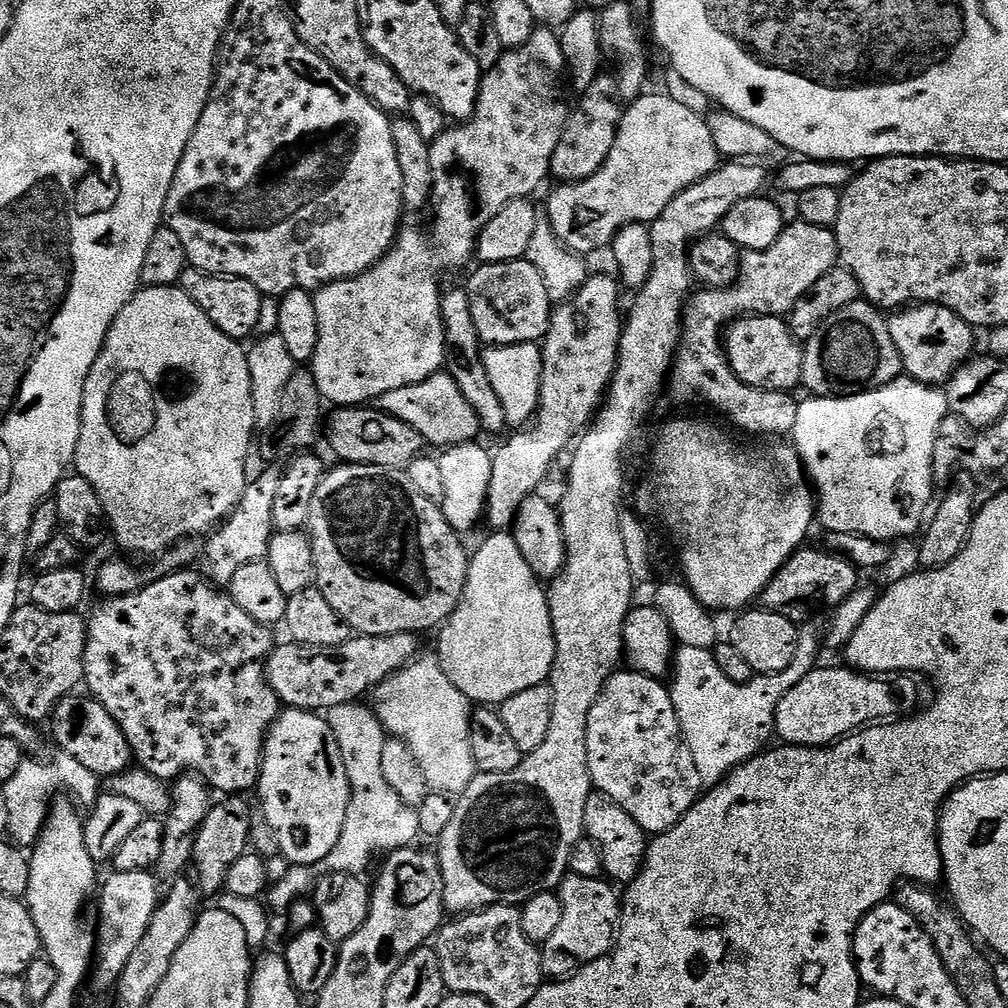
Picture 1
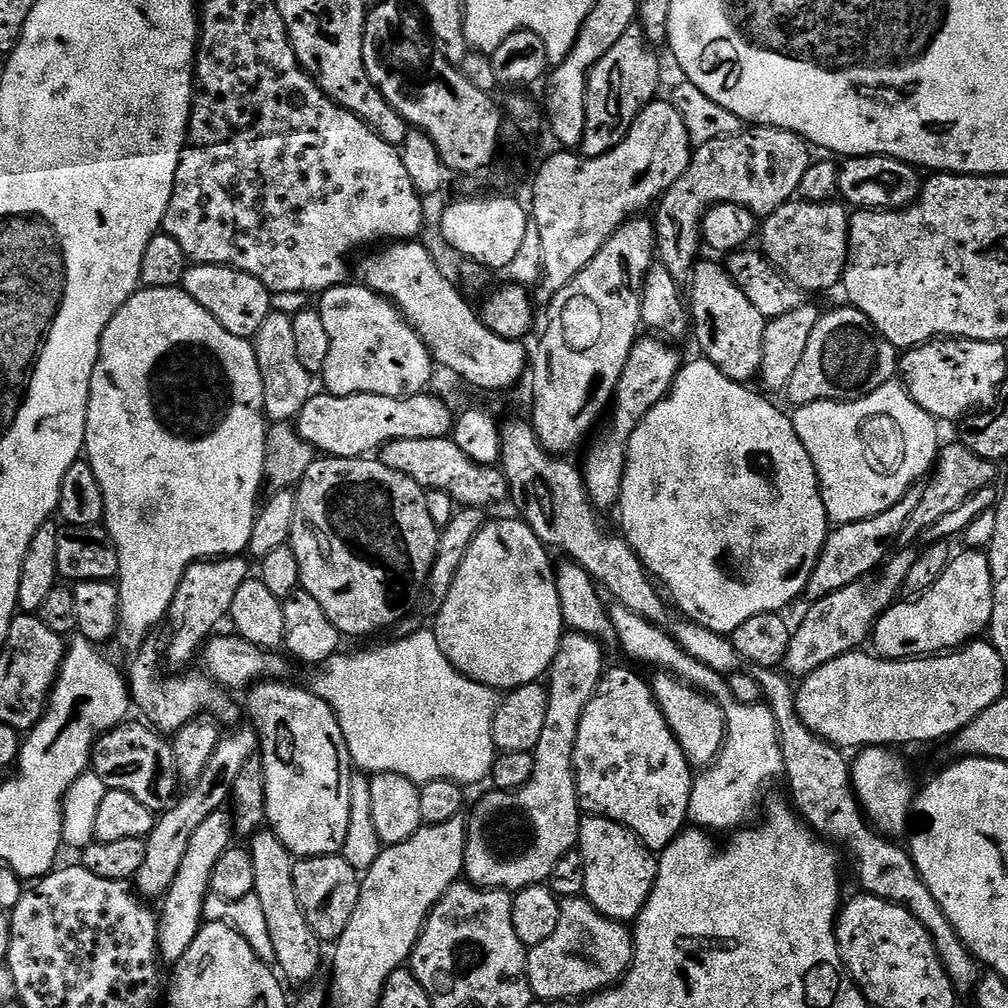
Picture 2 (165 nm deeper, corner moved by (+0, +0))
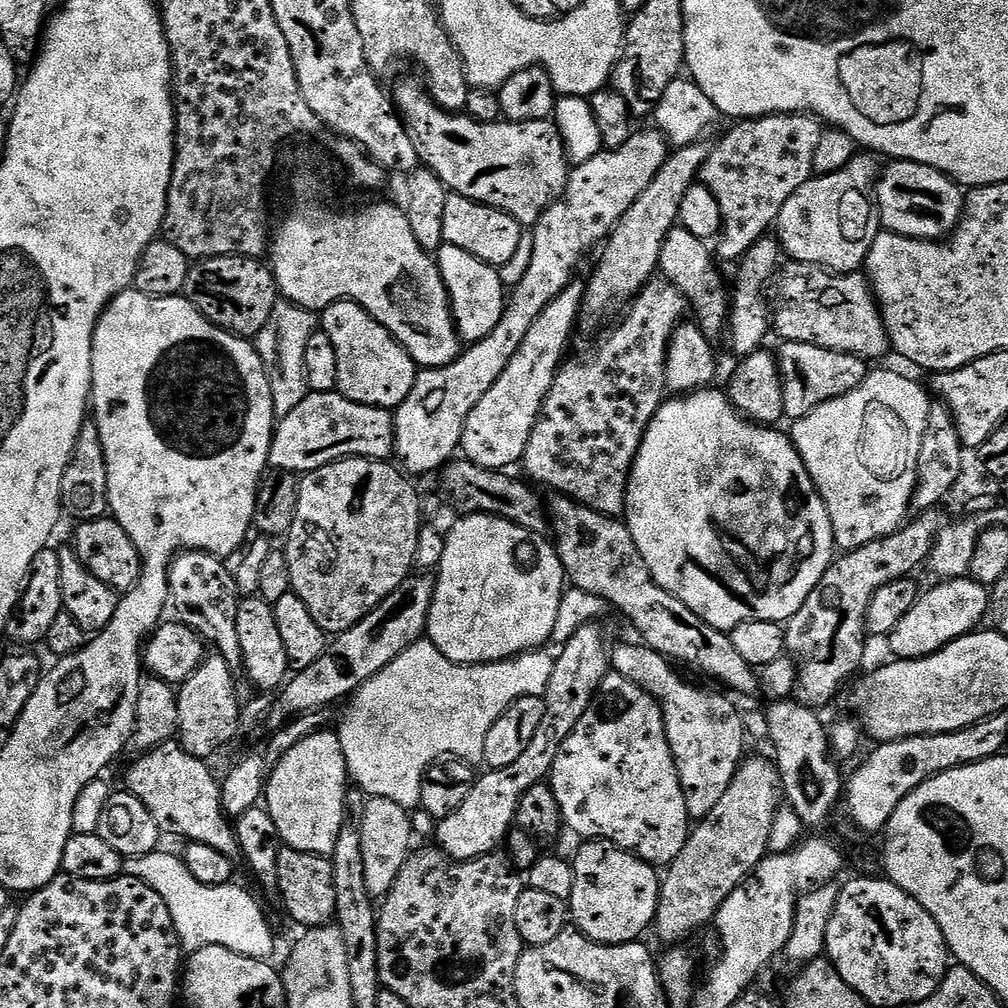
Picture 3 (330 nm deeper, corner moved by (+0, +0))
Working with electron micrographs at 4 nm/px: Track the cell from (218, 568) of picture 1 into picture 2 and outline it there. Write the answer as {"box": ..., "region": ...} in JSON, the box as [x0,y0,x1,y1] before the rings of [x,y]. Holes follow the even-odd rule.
{"box":[164,555,250,673],"region":[[[239,555],[199,560],[182,574],[182,582],[178,582],[178,590],[174,590],[174,602],[170,602],[166,617],[166,628],[172,633],[168,636],[168,649],[165,650],[164,656],[173,668],[173,673],[183,673],[195,656],[197,659],[209,637],[219,629],[216,627],[223,620],[225,623],[229,619],[234,606],[234,594],[238,594],[238,586],[242,586],[242,582],[250,578],[248,564],[244,559],[243,555]]]}

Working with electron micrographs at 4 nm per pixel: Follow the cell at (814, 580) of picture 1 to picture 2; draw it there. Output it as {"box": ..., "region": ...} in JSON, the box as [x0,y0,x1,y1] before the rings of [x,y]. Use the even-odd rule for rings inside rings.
{"box":[807,482,924,602],"region":[[[917,482],[897,504],[890,506],[890,510],[882,510],[882,514],[874,514],[868,520],[833,527],[822,546],[822,554],[814,566],[814,574],[810,574],[807,599],[813,602],[826,598],[851,583],[871,577],[900,544],[902,530],[906,530],[906,522],[910,522],[914,510],[918,510],[918,502],[922,502],[923,493],[924,484]]]}

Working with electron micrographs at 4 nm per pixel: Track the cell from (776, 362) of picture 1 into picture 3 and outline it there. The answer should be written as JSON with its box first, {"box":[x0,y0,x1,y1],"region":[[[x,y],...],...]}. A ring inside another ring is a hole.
{"box":[659,227,730,342],"region":[[[674,227],[670,234],[666,234],[666,242],[662,242],[659,271],[662,276],[664,272],[663,279],[667,283],[673,284],[687,298],[691,315],[696,315],[693,316],[694,322],[705,338],[716,342],[719,341],[719,336],[721,339],[725,335],[728,327],[730,292],[727,287],[724,289],[724,280],[716,269],[717,261],[714,259],[713,249],[711,252],[708,247],[705,241],[694,238],[690,230]]]}

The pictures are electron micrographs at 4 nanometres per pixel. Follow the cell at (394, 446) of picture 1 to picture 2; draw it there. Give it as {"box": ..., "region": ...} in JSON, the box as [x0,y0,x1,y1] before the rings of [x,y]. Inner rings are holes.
{"box":[378,438,509,510],"region":[[[402,438],[390,442],[378,453],[380,463],[406,474],[418,486],[430,492],[445,492],[453,504],[460,508],[488,510],[491,504],[500,504],[509,499],[508,480],[499,467],[478,464],[457,446],[455,439],[442,438]]]}

